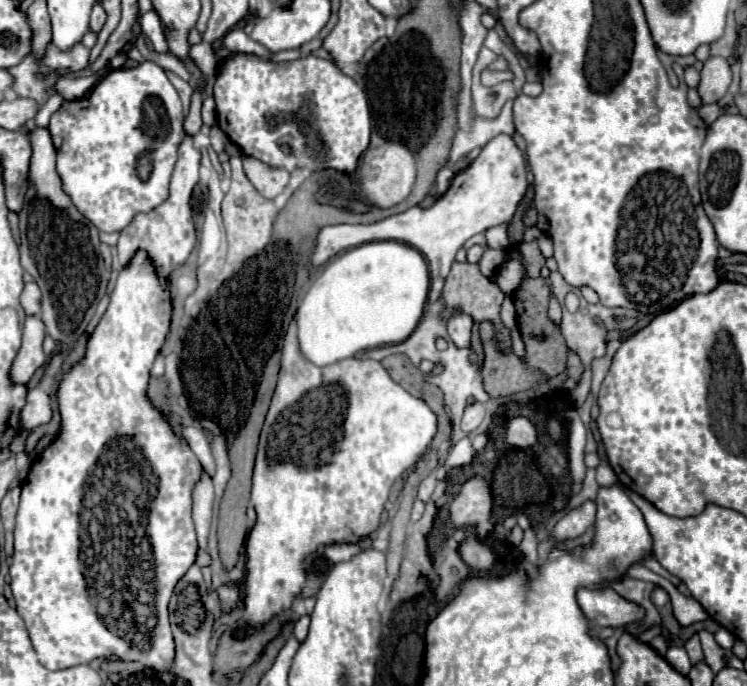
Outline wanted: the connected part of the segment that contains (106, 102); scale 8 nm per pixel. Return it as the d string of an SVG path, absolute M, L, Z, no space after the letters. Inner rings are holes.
M143 61L141 65L137 65L135 69L115 69L115 71L109 71L103 79L99 79L99 83L93 87L91 95L87 97L81 97L81 99L73 99L73 101L65 101L53 115L51 115L51 121L49 121L49 133L51 133L51 139L53 139L53 147L57 151L57 173L61 177L61 183L63 183L63 191L71 197L73 205L79 209L79 213L83 217L87 217L99 231L105 231L105 233L113 233L113 231L121 231L125 229L135 215L139 213L147 213L151 211L153 207L157 207L159 203L165 201L165 195L169 193L169 179L171 179L171 173L173 173L173 167L175 167L175 161L177 161L177 151L179 151L179 145L183 141L183 111L181 111L181 99L177 95L177 89L171 85L171 81L167 79L165 71L153 63L153 61ZM147 127L153 127L153 135L147 133ZM143 153L151 153L149 155L149 161L145 161L145 165L139 161Z

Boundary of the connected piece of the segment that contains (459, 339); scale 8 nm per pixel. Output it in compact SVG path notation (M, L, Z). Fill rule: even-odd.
M455 311L449 317L449 337L457 347L469 347L469 339L471 339L471 317L463 311Z

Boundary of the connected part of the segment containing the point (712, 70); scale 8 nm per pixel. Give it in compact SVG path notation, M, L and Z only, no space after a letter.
M709 57L701 69L701 83L697 87L703 103L717 103L731 85L731 67L723 57Z

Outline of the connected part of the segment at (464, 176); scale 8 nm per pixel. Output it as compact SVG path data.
M497 135L493 137L479 153L477 159L471 161L471 165L463 171L459 171L449 187L449 191L429 209L411 207L405 213L387 217L383 221L377 221L373 225L329 225L323 227L317 235L317 247L311 257L313 265L323 265L333 255L359 247L369 241L383 241L383 239L395 239L413 245L423 253L423 257L429 263L429 275L431 275L431 287L429 287L429 303L435 303L441 295L443 281L451 269L451 263L455 261L457 251L465 245L465 241L477 233L483 233L489 227L503 225L511 221L519 201L523 199L527 191L527 179L525 179L525 161L523 153L517 149L511 135Z

